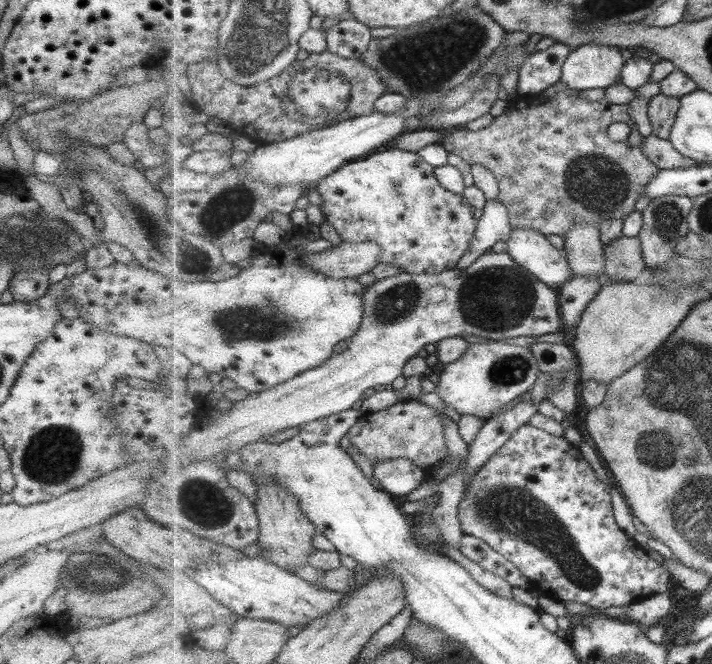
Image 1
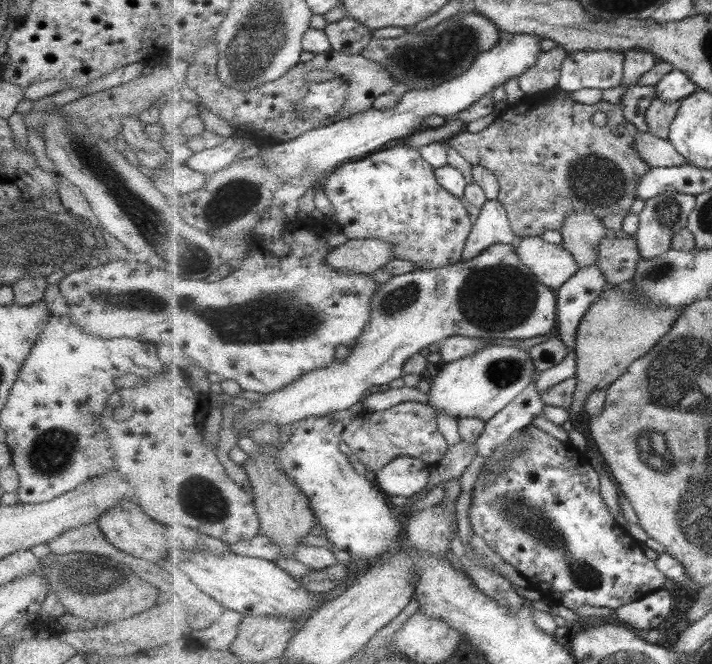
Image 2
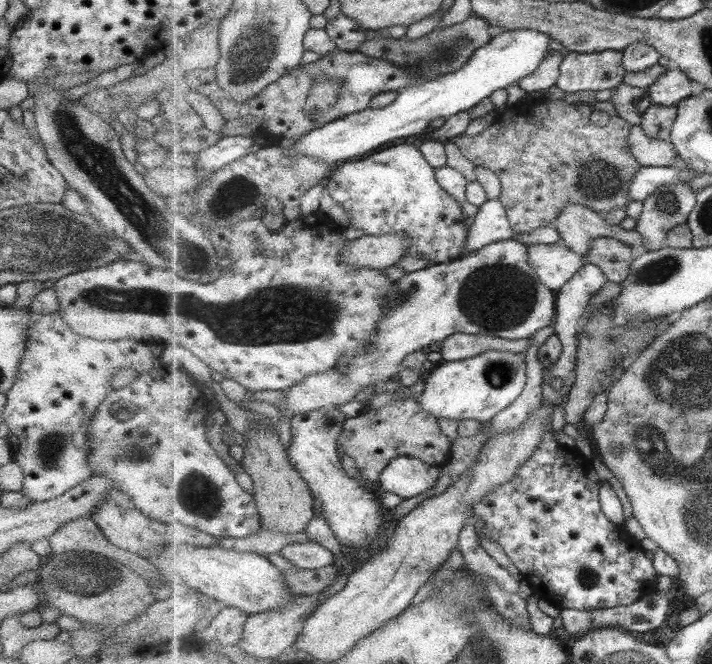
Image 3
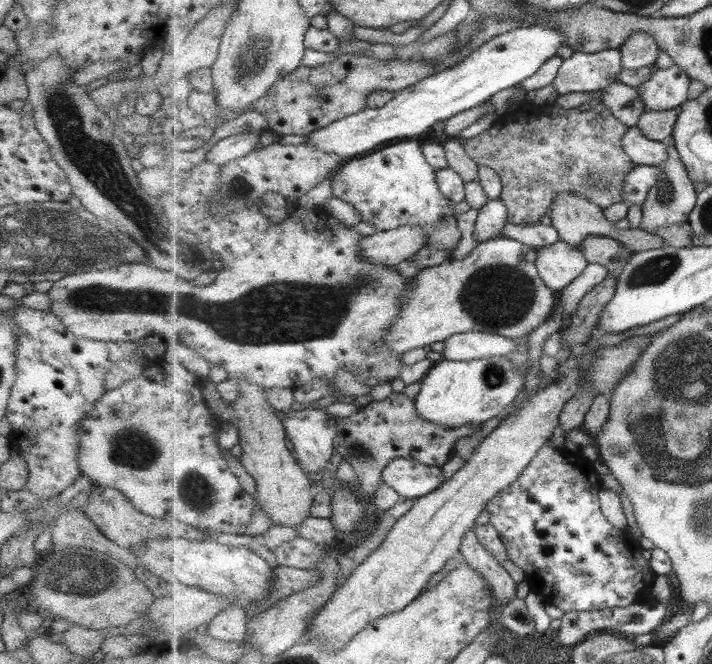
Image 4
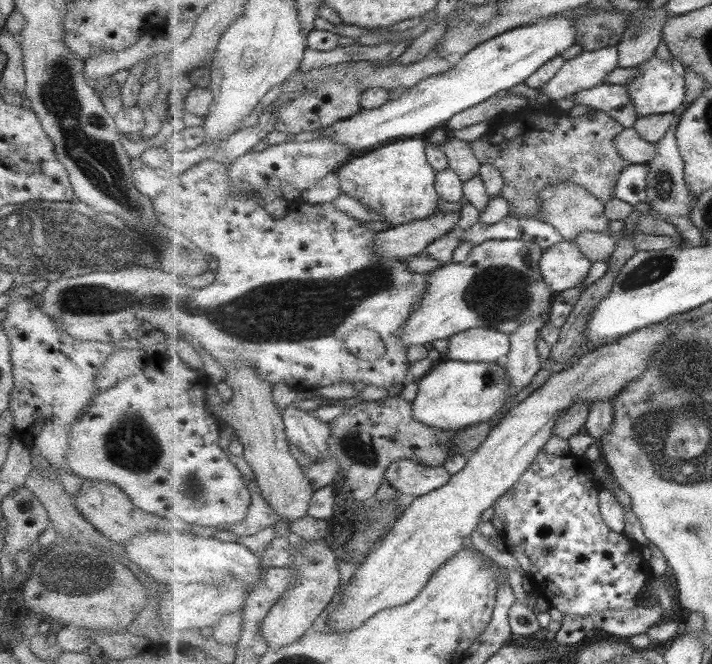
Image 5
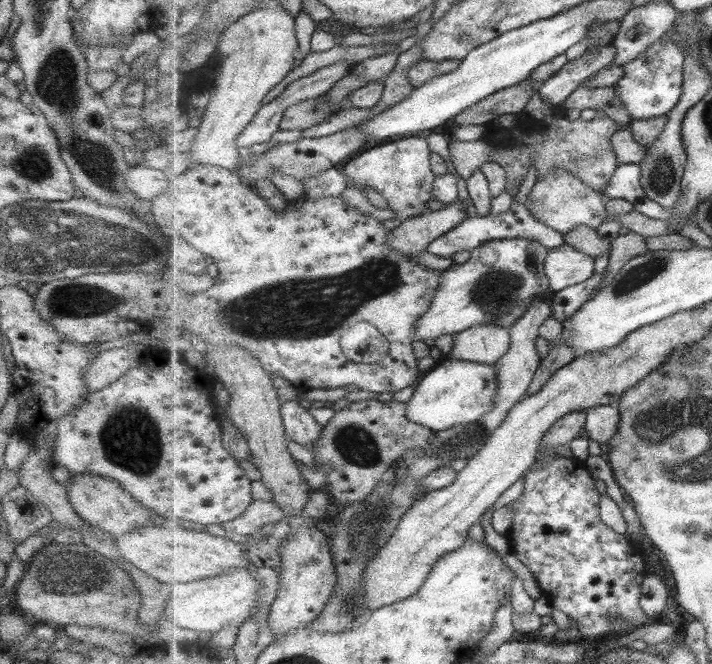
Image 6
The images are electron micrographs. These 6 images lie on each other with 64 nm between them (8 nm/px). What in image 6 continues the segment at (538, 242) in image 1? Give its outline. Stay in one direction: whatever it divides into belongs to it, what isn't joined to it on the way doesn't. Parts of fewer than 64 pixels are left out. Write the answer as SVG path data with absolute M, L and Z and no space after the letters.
M566 243L550 250L545 267L553 293L586 282L597 268L595 258Z

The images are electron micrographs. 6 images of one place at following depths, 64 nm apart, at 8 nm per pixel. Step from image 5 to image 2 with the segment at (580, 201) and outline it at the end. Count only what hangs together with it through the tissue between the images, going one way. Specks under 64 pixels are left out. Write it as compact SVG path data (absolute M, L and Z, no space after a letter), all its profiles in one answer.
M574 212L565 219L565 225L560 230L564 239L563 248L569 250L577 258L580 269L597 267L601 241L610 235L615 238L636 238L620 231L611 232L602 220L591 212Z

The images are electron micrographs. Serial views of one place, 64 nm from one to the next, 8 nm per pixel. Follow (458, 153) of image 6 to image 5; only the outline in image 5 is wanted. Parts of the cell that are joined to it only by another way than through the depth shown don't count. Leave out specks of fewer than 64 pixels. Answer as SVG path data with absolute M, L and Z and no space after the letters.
M451 137L442 149L448 156L450 168L461 177L464 183L480 174L483 164L478 161L469 142Z

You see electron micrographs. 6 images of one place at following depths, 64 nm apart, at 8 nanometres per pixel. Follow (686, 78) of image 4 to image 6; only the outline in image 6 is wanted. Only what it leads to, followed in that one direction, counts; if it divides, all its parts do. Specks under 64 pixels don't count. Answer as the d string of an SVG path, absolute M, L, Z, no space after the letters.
M673 41L655 43L637 60L622 66L626 75L613 87L622 98L632 120L643 120L668 115L679 103L684 91L684 48Z

